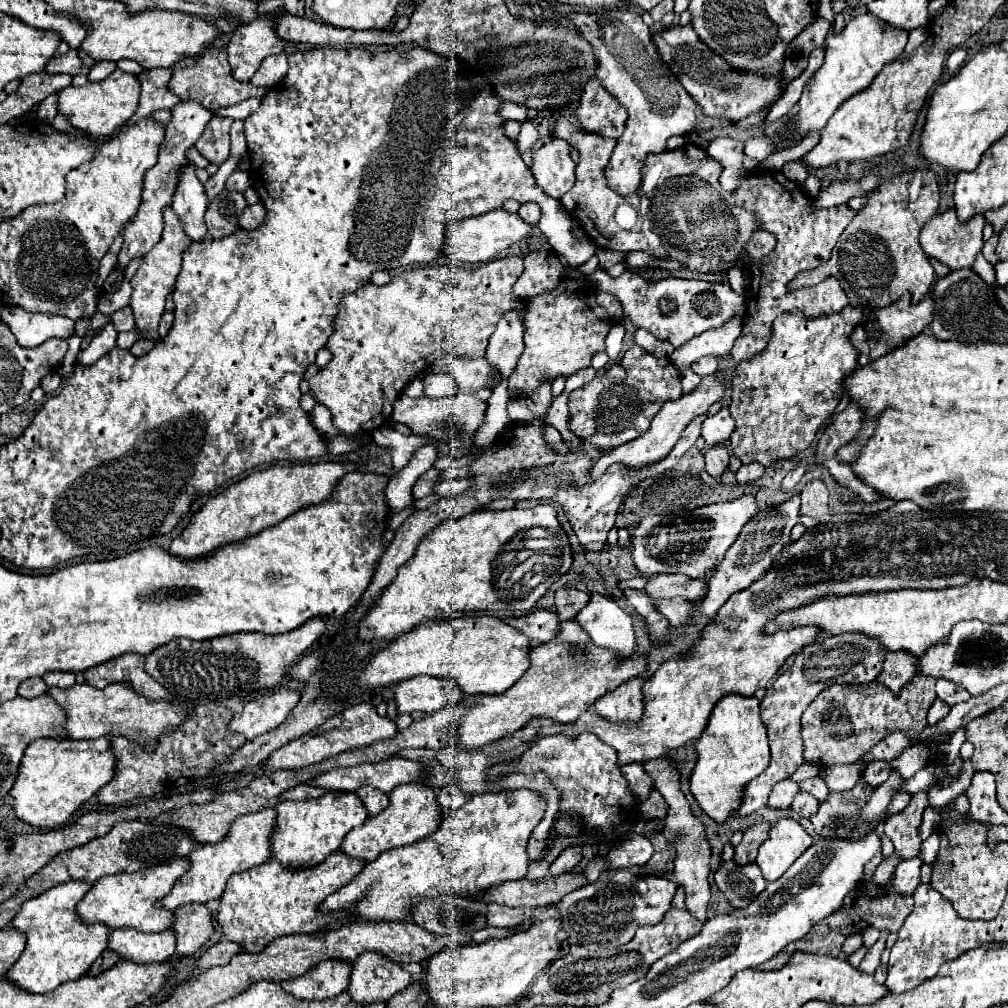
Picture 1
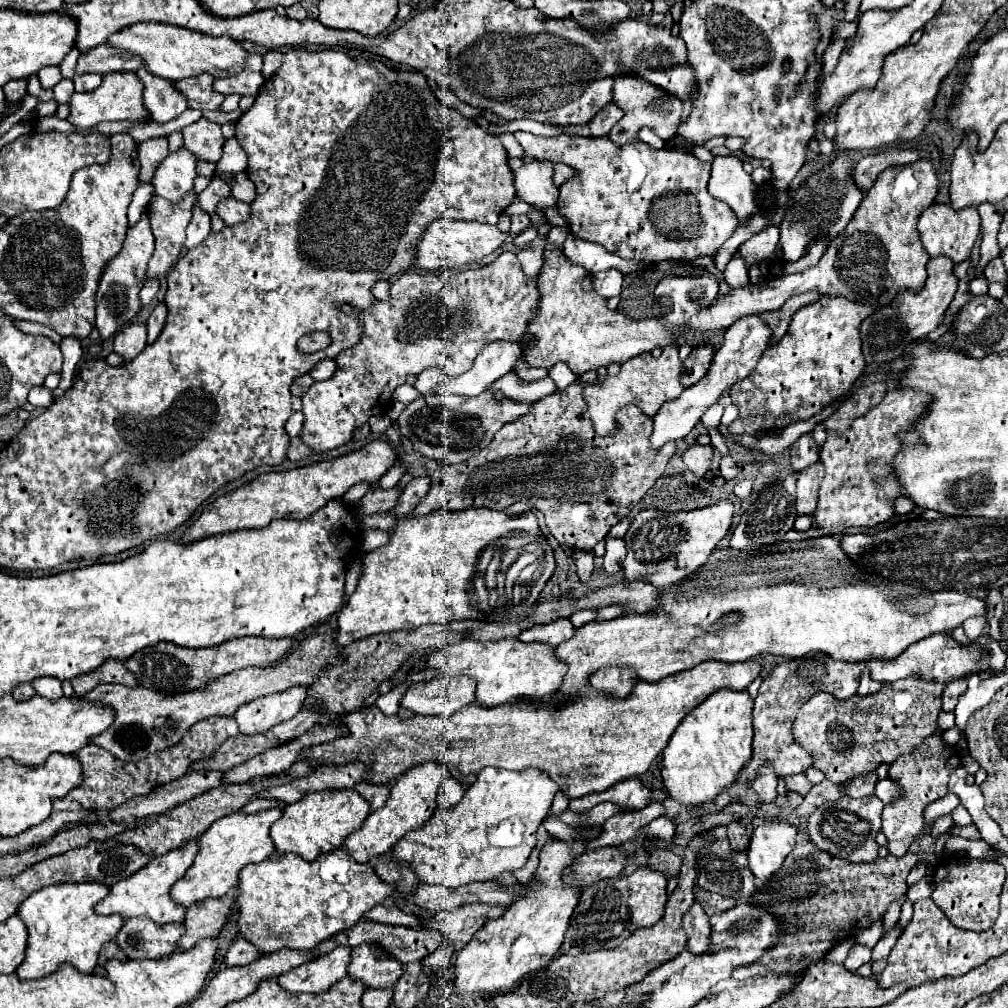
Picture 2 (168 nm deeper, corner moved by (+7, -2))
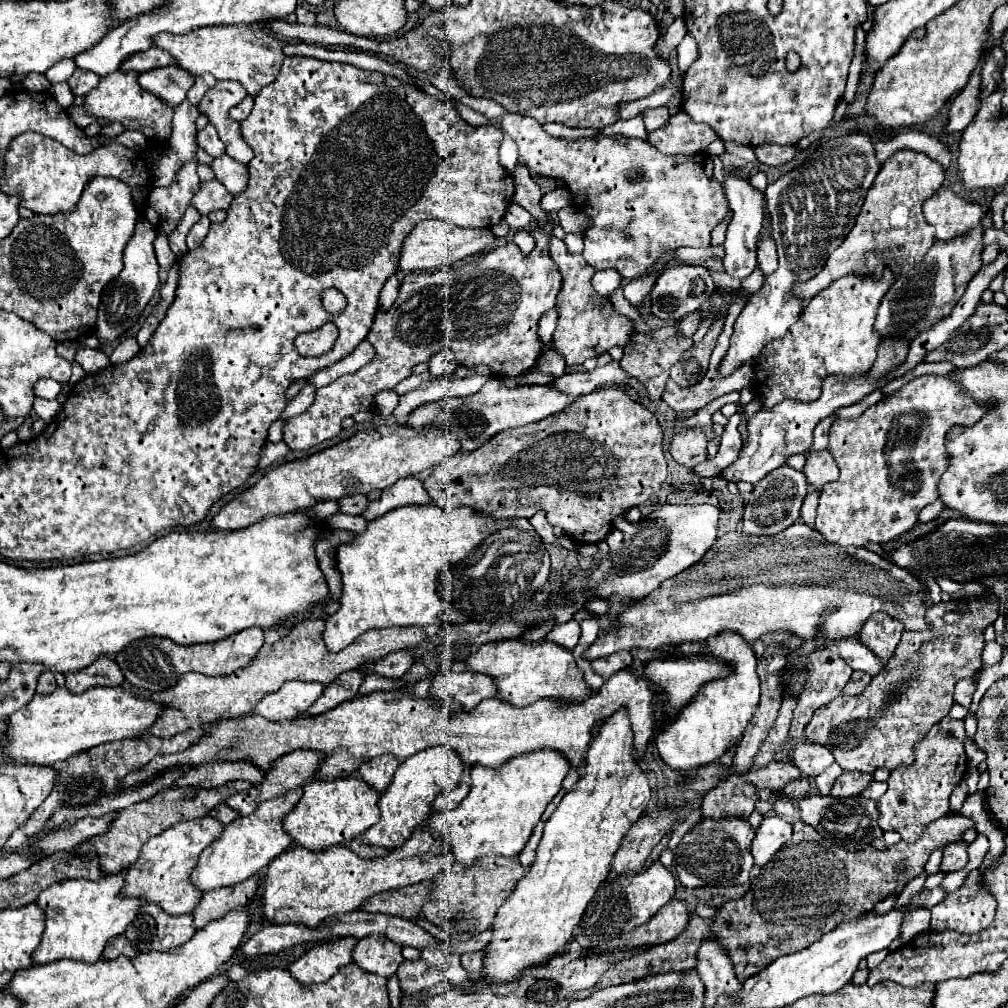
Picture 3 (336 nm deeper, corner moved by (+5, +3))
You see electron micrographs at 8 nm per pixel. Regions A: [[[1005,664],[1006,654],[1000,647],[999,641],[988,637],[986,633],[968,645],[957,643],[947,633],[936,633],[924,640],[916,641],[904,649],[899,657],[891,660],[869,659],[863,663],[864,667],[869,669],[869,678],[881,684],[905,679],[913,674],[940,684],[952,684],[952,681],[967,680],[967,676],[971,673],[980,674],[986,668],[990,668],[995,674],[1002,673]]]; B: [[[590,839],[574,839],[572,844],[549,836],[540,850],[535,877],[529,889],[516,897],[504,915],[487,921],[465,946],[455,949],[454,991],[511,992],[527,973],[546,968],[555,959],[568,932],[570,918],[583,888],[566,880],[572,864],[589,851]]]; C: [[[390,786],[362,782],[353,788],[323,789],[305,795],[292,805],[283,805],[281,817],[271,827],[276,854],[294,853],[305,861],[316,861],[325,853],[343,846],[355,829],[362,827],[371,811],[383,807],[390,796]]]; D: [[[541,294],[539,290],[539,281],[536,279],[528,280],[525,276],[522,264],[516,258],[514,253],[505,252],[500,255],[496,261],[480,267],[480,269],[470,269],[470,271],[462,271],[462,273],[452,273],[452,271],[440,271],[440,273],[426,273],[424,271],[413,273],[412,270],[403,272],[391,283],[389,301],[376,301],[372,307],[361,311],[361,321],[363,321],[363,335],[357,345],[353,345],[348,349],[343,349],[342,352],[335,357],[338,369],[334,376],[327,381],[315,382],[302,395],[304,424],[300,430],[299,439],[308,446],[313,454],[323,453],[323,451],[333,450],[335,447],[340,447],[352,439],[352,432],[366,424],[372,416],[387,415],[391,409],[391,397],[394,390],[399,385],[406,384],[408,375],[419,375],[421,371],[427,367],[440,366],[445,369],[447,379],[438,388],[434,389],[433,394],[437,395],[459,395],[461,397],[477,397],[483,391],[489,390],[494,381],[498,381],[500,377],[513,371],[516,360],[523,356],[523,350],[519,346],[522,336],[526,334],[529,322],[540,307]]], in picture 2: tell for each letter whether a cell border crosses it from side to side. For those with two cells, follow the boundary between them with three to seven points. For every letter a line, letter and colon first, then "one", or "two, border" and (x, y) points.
A: one
B: one
C: two, border (352, 788), (367, 802), (371, 810)
D: two, border (518, 342), (489, 342), (467, 370), (447, 378)

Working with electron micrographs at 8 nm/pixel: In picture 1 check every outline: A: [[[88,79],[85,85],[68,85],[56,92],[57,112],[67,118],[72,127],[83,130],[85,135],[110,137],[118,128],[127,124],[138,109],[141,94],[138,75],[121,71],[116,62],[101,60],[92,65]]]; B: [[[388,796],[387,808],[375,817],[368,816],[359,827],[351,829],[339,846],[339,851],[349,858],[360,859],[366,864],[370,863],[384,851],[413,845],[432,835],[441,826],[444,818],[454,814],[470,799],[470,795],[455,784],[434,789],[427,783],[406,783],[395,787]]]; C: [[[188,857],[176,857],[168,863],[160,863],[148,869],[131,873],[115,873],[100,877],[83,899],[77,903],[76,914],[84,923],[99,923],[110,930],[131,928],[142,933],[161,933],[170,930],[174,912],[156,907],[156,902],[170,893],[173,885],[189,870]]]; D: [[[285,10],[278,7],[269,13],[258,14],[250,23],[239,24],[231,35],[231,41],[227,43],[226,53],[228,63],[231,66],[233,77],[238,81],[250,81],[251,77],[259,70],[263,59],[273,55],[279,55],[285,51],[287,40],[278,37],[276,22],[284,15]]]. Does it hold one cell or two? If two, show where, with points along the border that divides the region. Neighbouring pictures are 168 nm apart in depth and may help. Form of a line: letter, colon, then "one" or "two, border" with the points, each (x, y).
A: two, border (117, 68), (100, 80), (89, 81)
B: two, border (436, 789), (435, 800), (443, 818)
C: one
D: one

